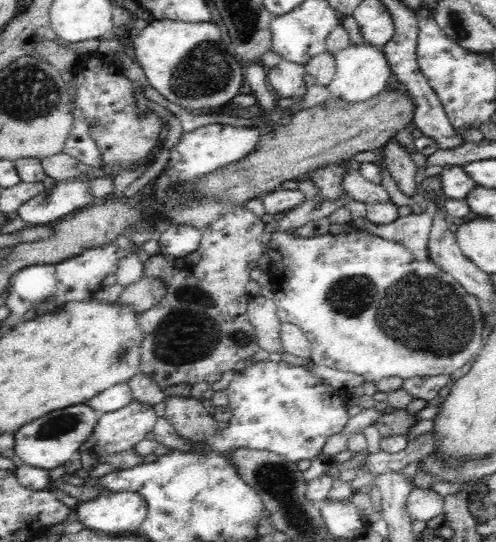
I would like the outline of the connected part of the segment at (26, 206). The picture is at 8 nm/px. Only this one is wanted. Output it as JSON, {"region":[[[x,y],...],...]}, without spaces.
{"region":[[[89,178],[89,180],[65,180],[55,182],[51,187],[46,188],[43,192],[40,192],[33,198],[28,199],[27,202],[19,205],[19,208],[16,210],[17,214],[21,217],[21,220],[24,220],[27,224],[35,226],[52,225],[63,217],[69,216],[70,213],[96,202],[93,200],[92,194],[90,194],[90,182],[93,179],[94,178]]]}

